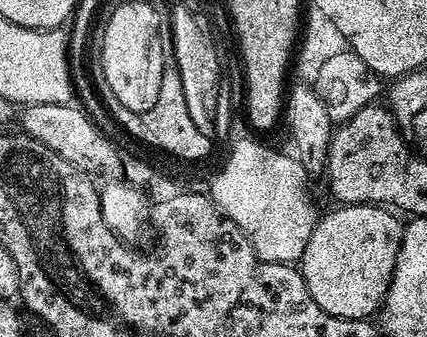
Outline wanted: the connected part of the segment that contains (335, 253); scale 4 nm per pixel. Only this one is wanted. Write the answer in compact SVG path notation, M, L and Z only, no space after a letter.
M342 204L337 208L338 210L330 210L326 215L319 217L314 224L314 231L308 240L308 244L304 248L300 259L300 269L302 272L302 279L308 284L308 292L312 292L312 300L316 300L316 304L320 304L320 308L324 308L324 312L328 312L332 316L340 316L341 318L365 318L371 317L370 313L377 311L382 303L386 300L386 293L390 287L392 280L392 272L396 264L396 256L400 252L400 244L402 243L402 231L404 229L404 222L397 213L391 212L387 207L381 204Z

